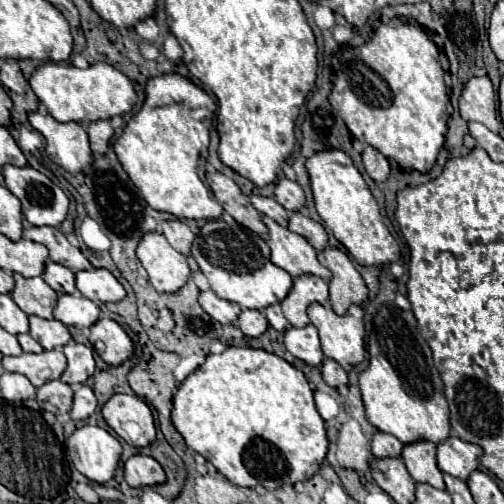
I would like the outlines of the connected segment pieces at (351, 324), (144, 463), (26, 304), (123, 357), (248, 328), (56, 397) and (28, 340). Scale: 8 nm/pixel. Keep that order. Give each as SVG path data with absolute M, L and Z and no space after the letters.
M312 303L308 307L308 319L318 329L320 345L326 357L338 361L342 367L350 367L364 361L364 311L352 305L344 315L336 315L332 309Z
M134 455L124 465L124 479L130 487L156 487L166 481L166 475L156 459Z
M14 273L16 287L10 293L14 303L26 313L36 315L42 319L52 319L52 309L56 305L56 291L42 279L42 277L22 277L20 273Z
M100 319L90 327L90 345L110 367L118 367L134 355L134 343L128 333L112 319Z
M244 309L238 315L238 329L246 335L246 337L260 337L266 329L268 329L268 321L264 317L262 311L256 309Z
M48 381L38 389L36 401L54 415L68 413L72 409L72 389L62 381Z
M28 333L18 335L18 343L20 343L20 347L22 347L24 351L28 351L28 353L42 353L42 351L44 351L42 345L38 345Z

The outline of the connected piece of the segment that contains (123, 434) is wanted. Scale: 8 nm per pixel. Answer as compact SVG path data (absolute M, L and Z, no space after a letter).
M136 395L110 397L102 407L102 415L108 427L132 447L146 447L156 437L152 411Z

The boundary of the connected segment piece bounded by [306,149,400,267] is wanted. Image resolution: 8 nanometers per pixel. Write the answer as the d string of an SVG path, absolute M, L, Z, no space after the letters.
M340 149L318 151L306 159L306 171L310 177L314 205L326 231L330 231L360 265L380 267L400 259L400 247L390 235L388 227L382 223L374 195L346 153Z

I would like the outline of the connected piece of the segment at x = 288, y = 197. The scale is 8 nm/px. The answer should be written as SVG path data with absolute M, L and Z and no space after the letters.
M280 177L276 181L276 189L274 189L274 199L288 211L300 211L306 203L304 199L304 191L296 181L290 181L286 177Z

